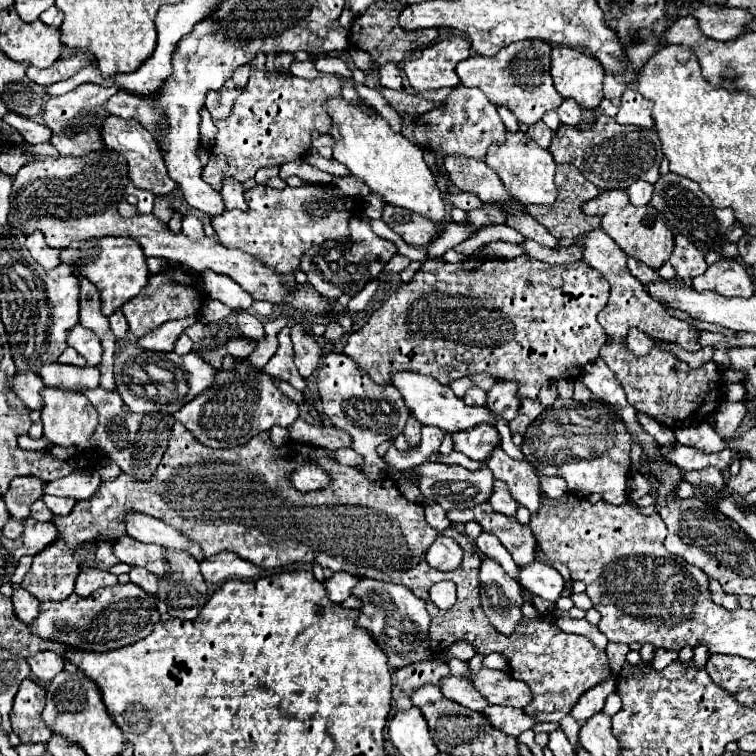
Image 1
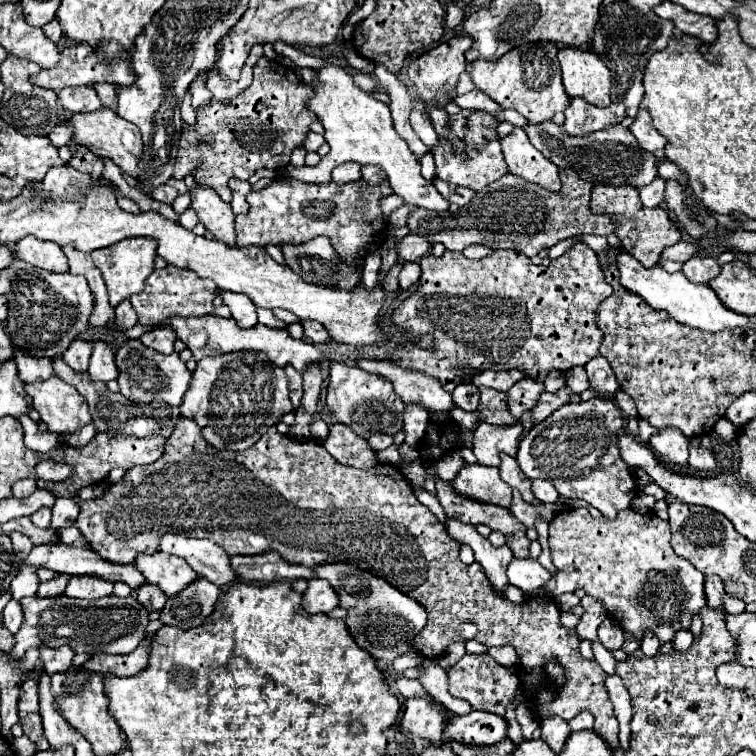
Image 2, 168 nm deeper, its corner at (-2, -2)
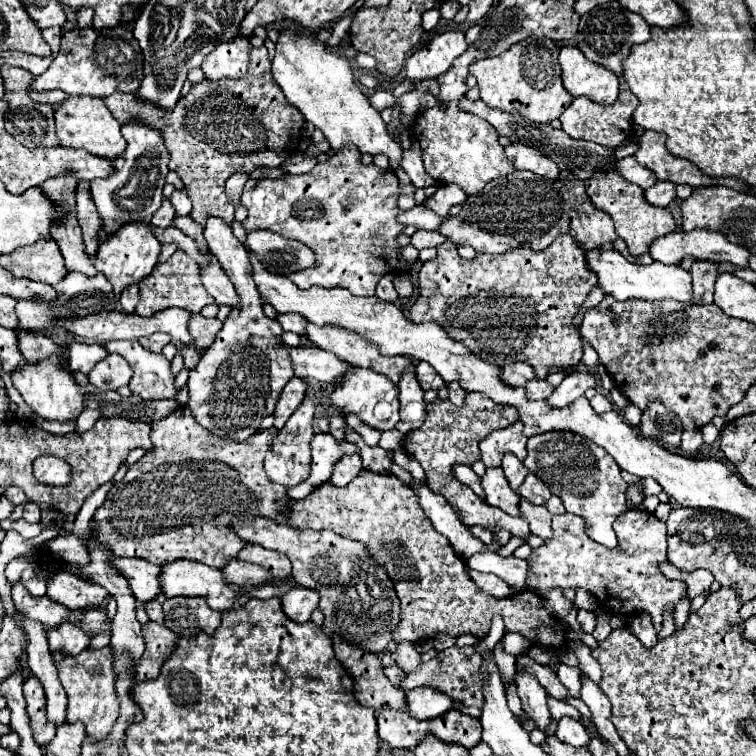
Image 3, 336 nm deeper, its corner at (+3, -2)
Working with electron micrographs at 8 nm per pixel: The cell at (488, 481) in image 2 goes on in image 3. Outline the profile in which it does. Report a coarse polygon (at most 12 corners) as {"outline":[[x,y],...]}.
{"outline":[[487,468],[481,488],[487,504],[519,514],[519,496],[501,468]]}

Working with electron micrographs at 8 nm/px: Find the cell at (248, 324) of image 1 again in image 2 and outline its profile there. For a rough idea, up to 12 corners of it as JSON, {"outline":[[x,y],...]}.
{"outline":[[218,290],[240,328],[256,326],[256,306],[248,296]]}

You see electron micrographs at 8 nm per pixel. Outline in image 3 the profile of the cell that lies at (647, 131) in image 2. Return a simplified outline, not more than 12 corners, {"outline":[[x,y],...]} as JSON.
{"outline":[[645,130],[635,158],[659,180],[673,184],[729,186],[743,182],[709,178],[693,162],[673,156],[665,132]]}

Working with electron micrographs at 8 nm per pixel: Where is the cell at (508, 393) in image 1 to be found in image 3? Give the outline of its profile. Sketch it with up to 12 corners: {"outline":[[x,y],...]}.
{"outline":[[529,380],[525,394],[529,400],[545,400],[553,386],[547,380]]}

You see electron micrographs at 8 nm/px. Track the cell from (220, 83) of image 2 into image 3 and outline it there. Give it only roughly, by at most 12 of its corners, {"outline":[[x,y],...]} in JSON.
{"outline":[[237,36],[201,64],[207,80],[247,74],[251,42]]}

